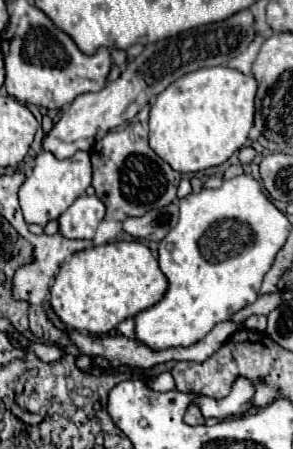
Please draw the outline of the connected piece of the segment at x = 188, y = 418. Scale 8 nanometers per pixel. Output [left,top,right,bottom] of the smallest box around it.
[184,403,204,425]

